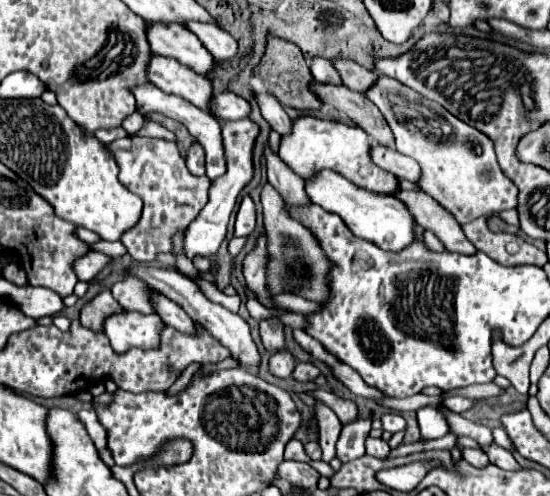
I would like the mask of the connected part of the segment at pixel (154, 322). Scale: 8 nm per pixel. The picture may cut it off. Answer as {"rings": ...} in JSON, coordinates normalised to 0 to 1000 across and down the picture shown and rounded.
{"rings":[[[224,629],[191,645],[191,673],[209,714],[227,714],[238,702],[278,706],[293,694],[300,649],[285,633]]]}

